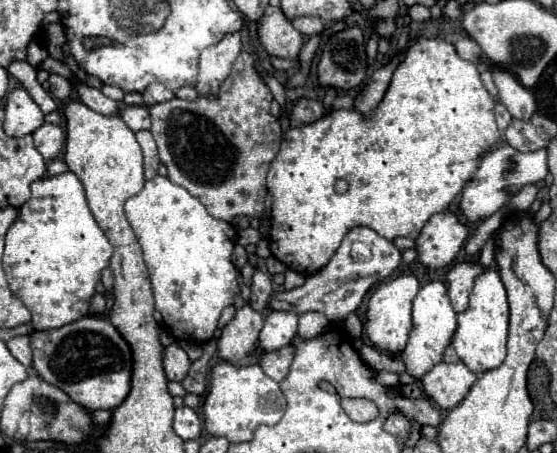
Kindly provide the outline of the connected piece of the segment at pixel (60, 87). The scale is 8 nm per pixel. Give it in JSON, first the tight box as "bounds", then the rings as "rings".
{"bounds":[49,73,71,99],"rings":[[[51,73],[49,75],[49,85],[51,85],[51,95],[53,97],[57,97],[57,99],[69,99],[69,95],[71,95],[71,83],[65,79],[65,77],[61,77],[61,75],[55,75],[55,73]]]}

